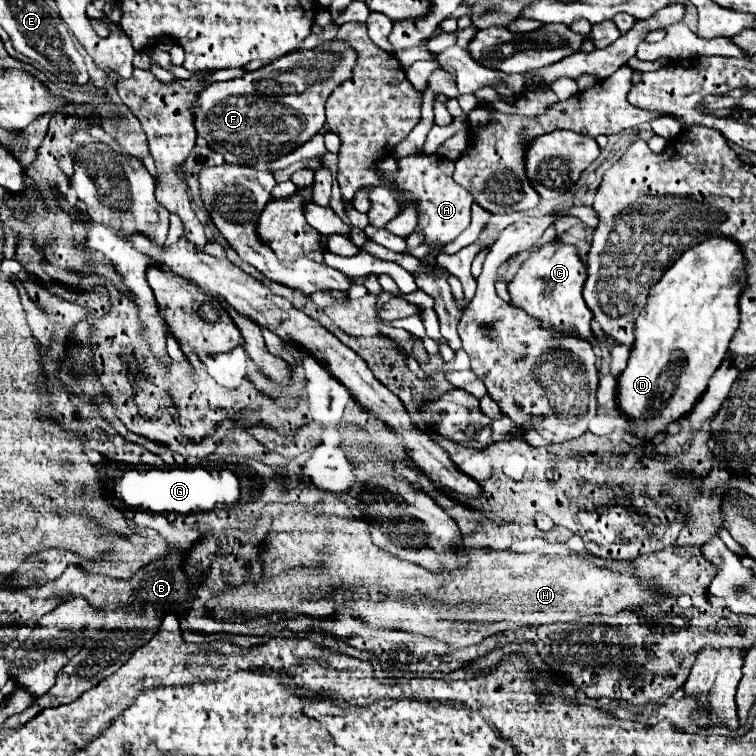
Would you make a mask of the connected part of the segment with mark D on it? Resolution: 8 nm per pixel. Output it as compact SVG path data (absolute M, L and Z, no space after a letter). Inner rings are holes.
M710 237L686 253L664 273L648 295L648 303L636 319L636 341L626 369L618 379L618 407L638 427L638 439L654 439L668 425L690 413L708 387L712 373L722 365L728 345L740 323L740 295L746 289L746 263L740 243L730 237Z

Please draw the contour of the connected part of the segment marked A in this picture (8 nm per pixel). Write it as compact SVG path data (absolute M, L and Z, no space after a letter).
M418 153L418 155L408 155L400 159L398 165L400 165L398 173L384 175L384 177L394 181L408 201L416 199L420 203L418 205L420 221L418 221L416 231L424 233L424 243L440 247L456 239L470 225L470 207L474 199L462 185L456 185L456 181L452 179L454 163L438 153L432 153L432 155Z

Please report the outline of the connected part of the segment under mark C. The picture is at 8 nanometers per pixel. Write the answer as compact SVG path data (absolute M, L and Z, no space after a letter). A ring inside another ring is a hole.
M552 241L542 245L540 249L532 251L532 255L520 265L514 279L508 283L510 293L510 307L526 311L532 319L540 321L542 327L550 335L562 337L592 337L592 311L584 303L582 287L586 281L586 267L580 261L576 247Z

